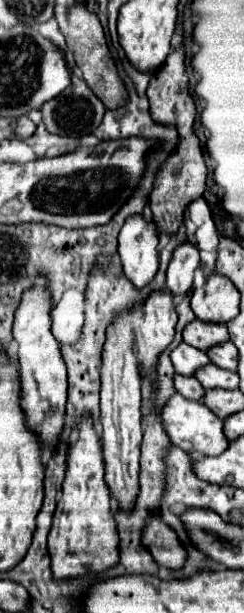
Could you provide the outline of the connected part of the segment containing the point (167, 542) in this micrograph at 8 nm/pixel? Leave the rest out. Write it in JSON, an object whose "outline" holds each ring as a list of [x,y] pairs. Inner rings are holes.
{"outline":[[[153,518],[143,530],[143,540],[159,566],[181,570],[187,560],[187,550],[175,530],[171,530],[159,518]]]}

